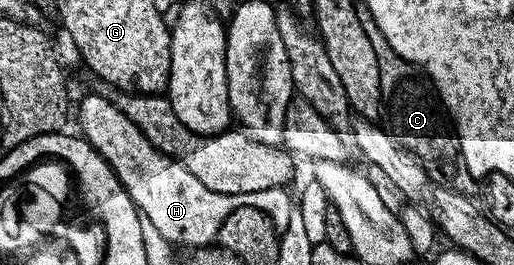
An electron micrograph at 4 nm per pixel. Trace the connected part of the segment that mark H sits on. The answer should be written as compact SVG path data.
M89 94L82 100L81 130L85 141L109 161L110 168L116 172L144 221L155 224L155 232L171 244L182 242L188 248L208 247L216 239L227 216L236 208L257 207L279 222L288 217L292 207L289 192L284 187L257 193L211 192L211 188L195 180L195 176L191 176L191 172L187 172L187 168L183 168L174 158L156 150L145 139L141 129L113 101L101 94Z

